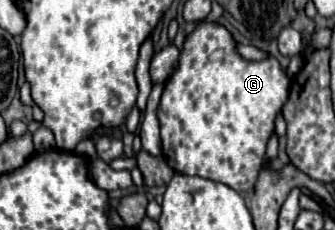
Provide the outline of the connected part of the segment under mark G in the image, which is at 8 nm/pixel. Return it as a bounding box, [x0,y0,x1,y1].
[158,21,290,193]

